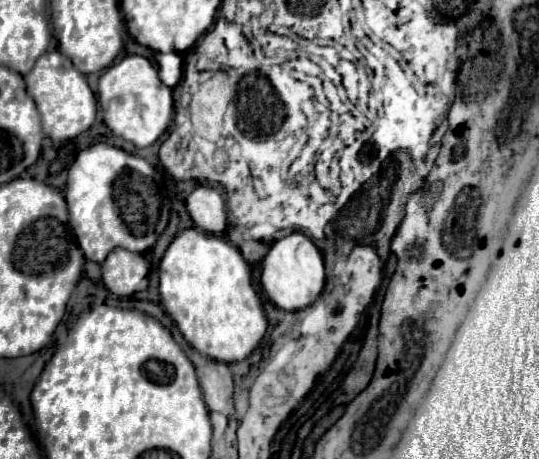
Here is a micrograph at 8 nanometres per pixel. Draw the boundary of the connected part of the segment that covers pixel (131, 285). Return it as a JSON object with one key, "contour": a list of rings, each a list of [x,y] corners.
{"contour":[[[117,248],[103,262],[103,284],[118,297],[132,297],[149,284],[151,265],[143,254]]]}

